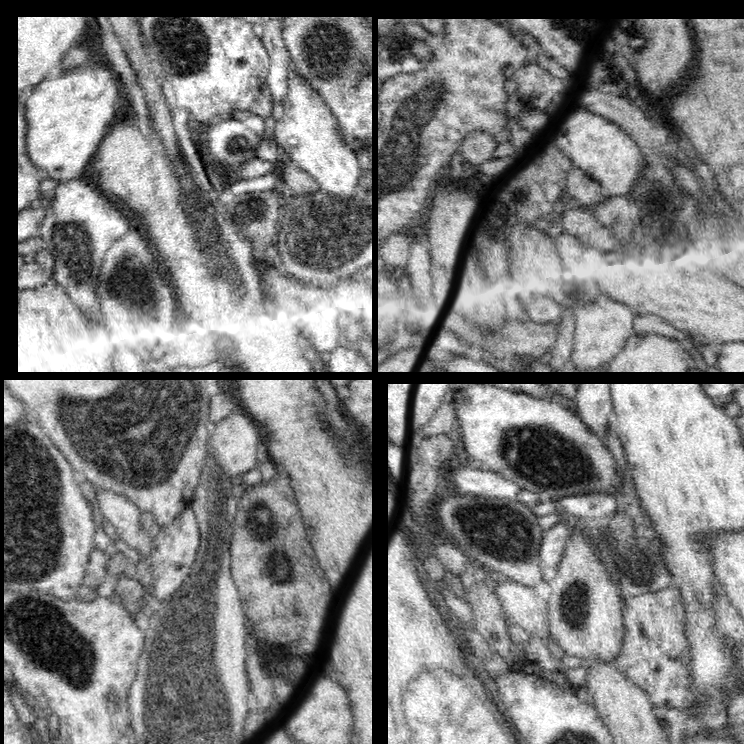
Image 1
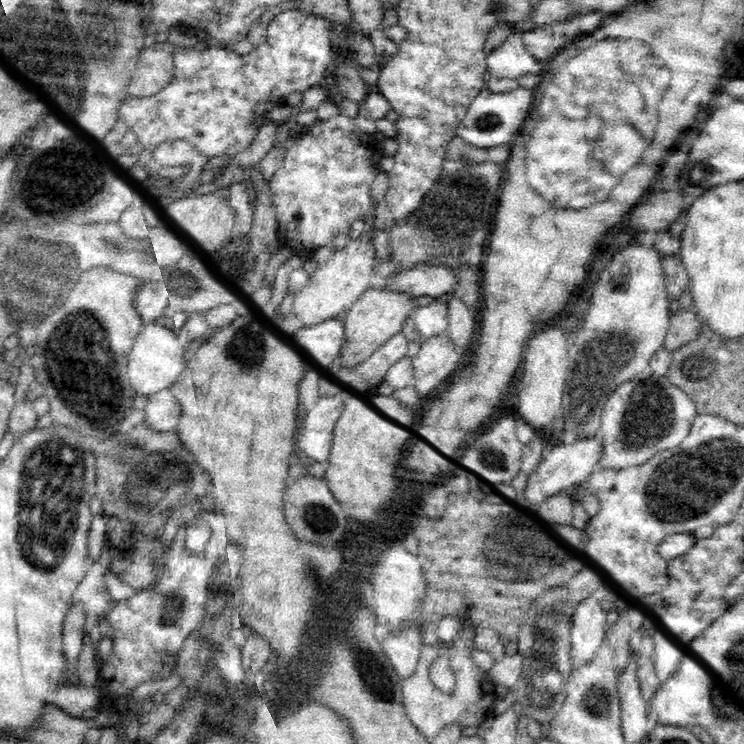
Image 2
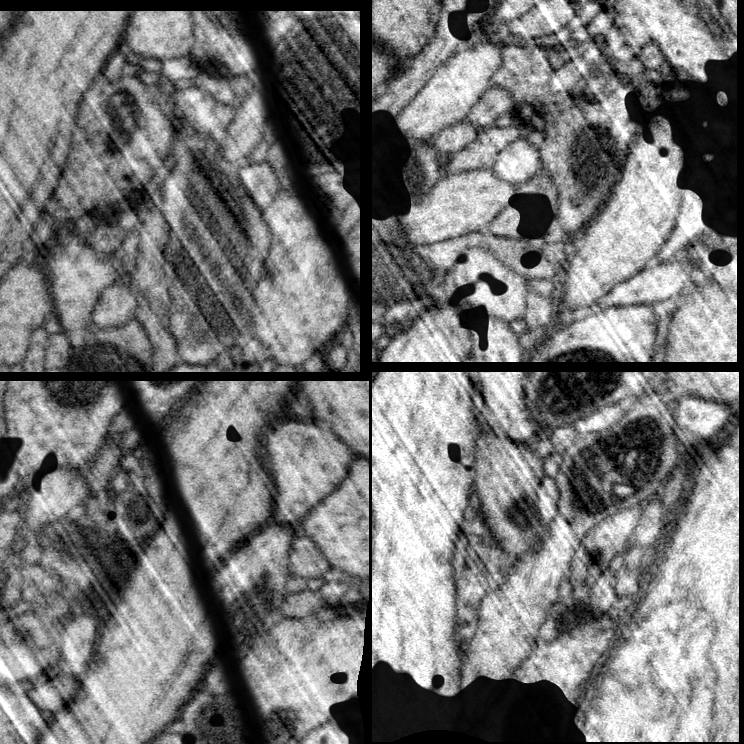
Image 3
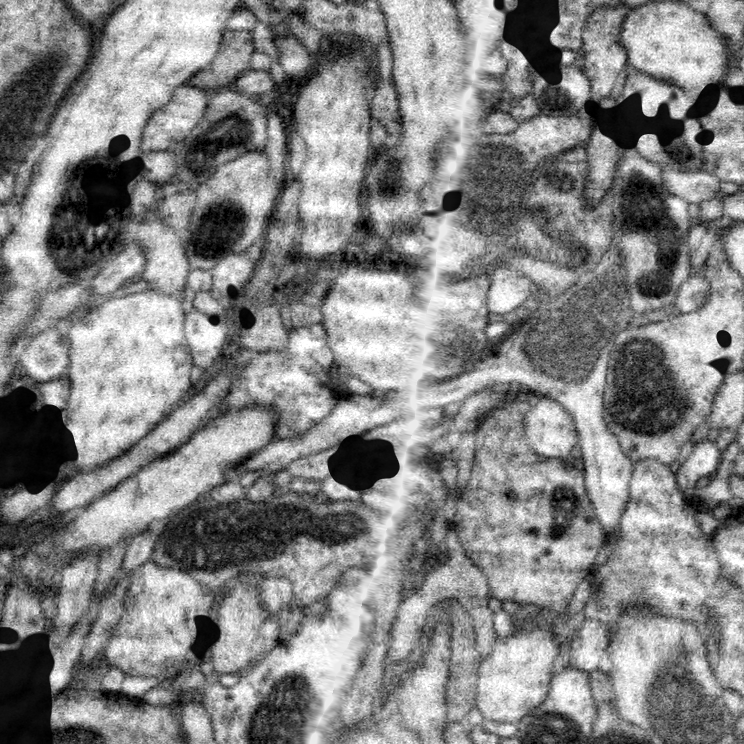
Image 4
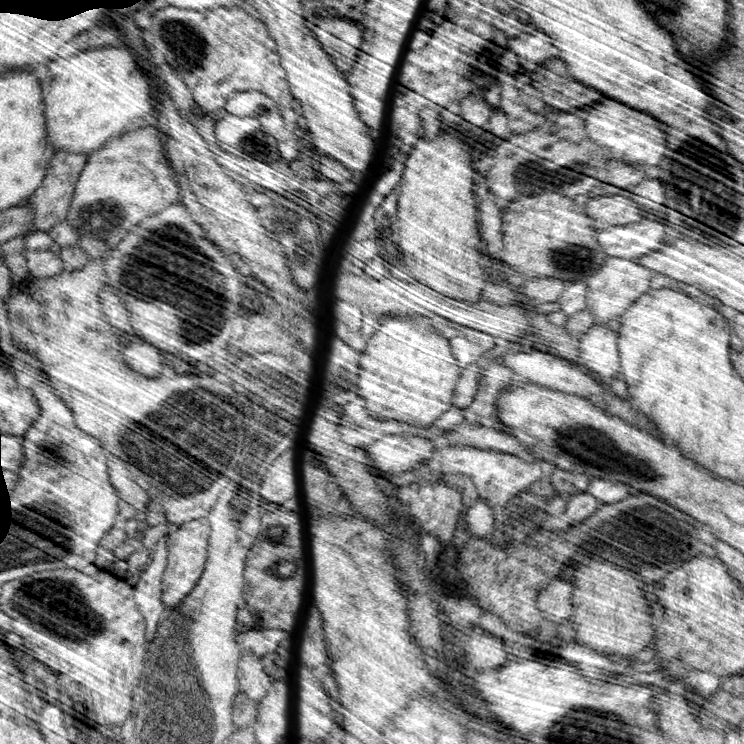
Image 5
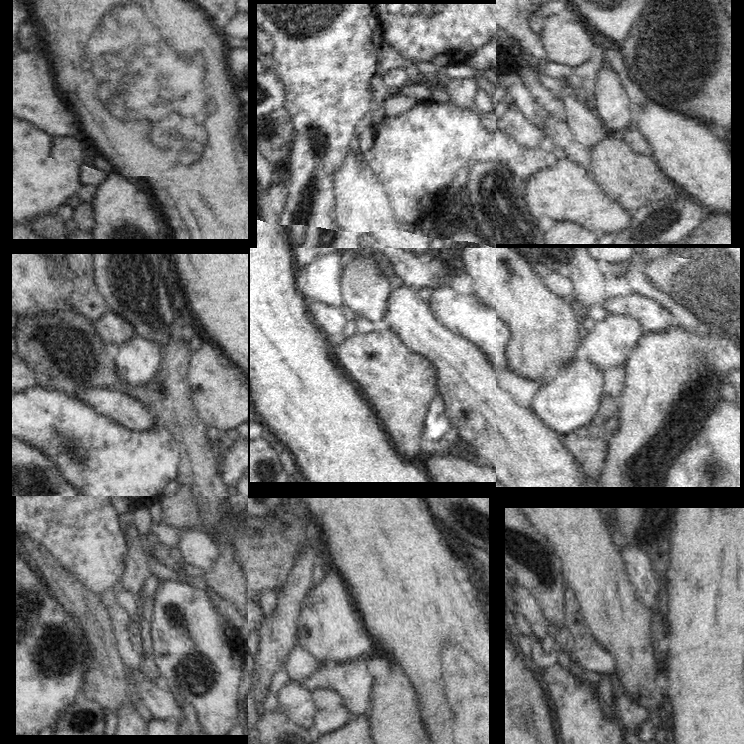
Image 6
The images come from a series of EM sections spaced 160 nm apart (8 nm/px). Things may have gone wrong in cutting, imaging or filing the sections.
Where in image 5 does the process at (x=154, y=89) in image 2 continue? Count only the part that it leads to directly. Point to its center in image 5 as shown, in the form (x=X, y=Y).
(x=551, y=78)

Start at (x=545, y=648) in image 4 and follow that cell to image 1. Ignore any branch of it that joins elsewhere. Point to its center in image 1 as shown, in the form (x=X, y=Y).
(x=318, y=714)

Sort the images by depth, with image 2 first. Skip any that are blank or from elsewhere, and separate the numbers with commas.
2, 6, 3, 1, 5, 4

